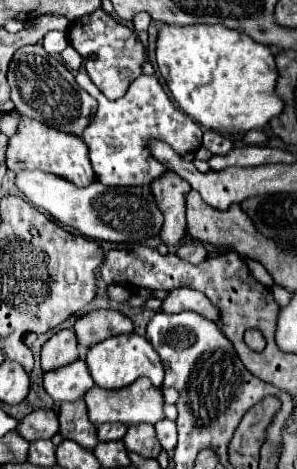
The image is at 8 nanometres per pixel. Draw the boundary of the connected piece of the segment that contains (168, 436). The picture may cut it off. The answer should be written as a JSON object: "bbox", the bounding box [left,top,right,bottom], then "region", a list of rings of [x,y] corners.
{"bbox":[154,419,176,453],"region":[[[160,419],[154,427],[156,427],[156,435],[158,435],[158,441],[160,441],[162,449],[170,453],[176,447],[176,427],[174,427],[174,421]]]}

